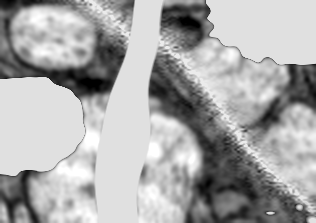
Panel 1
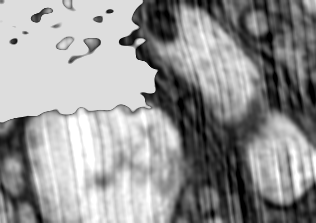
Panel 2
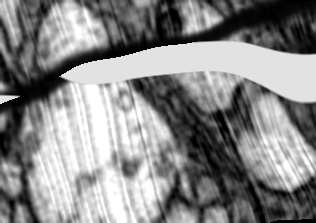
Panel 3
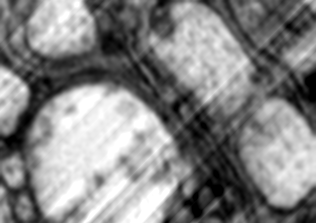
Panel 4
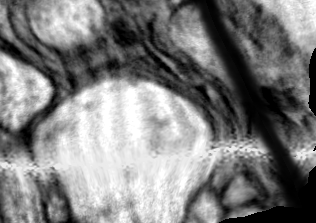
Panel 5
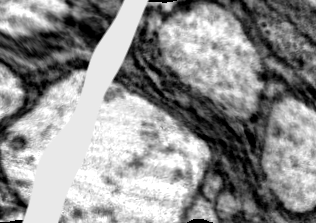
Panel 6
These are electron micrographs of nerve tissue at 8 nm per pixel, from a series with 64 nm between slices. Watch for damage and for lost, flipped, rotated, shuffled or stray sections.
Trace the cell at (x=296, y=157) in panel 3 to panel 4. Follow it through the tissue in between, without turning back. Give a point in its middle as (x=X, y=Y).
(x=279, y=149)

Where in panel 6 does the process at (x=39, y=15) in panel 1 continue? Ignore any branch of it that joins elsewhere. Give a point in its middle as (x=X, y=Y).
(x=18, y=0)

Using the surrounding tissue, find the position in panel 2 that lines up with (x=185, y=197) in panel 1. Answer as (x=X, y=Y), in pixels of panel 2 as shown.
(x=173, y=187)

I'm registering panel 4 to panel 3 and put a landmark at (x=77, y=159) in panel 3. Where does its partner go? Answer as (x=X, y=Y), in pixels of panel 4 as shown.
(x=85, y=159)

